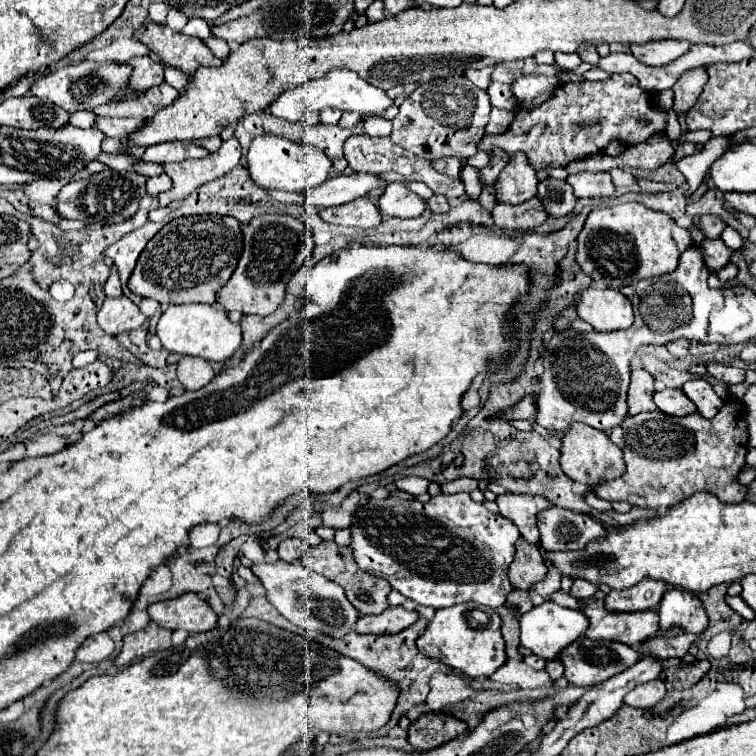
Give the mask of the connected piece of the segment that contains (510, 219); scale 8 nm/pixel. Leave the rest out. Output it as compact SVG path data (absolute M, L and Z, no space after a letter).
M534 197L532 201L524 201L520 205L496 203L496 207L492 209L492 219L502 229L526 231L542 225L548 219L548 215L544 213L544 207L540 205L540 201Z

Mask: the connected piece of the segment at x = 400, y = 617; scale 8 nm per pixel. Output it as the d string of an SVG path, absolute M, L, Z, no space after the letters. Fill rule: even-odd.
M398 605L398 607L388 607L386 611L378 613L378 615L362 615L356 621L354 629L358 633L374 633L374 635L398 633L416 621L418 621L416 611L408 611L402 605Z

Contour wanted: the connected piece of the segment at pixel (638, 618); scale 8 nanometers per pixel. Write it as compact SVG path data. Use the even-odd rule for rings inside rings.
M584 599L580 611L590 619L586 629L588 639L610 639L620 641L630 647L638 647L642 641L658 633L658 613L638 611L638 613L610 613L602 599Z

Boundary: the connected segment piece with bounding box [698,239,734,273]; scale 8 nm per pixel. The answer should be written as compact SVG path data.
M706 239L706 241L698 243L698 247L702 249L702 257L706 257L708 269L712 273L716 273L720 267L724 267L730 261L730 255L734 253L734 251L726 249L726 245L720 239Z

